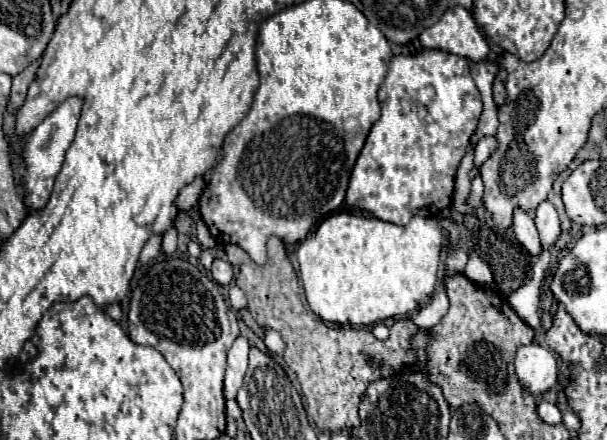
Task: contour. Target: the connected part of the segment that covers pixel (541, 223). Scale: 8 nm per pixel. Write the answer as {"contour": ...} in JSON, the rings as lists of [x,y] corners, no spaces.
{"contour":[[[542,201],[536,209],[536,227],[540,231],[542,247],[548,249],[560,237],[560,221],[554,205],[550,201]]]}

